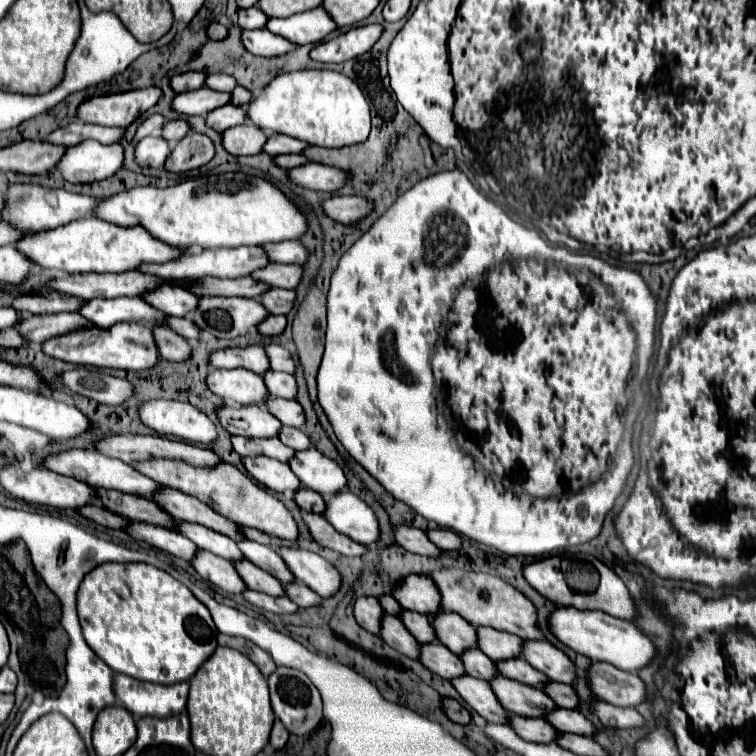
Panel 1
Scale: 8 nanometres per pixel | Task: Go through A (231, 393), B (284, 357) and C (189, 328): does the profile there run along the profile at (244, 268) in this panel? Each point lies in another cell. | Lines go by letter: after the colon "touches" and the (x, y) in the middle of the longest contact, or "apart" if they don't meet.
A: apart
B: apart
C: apart

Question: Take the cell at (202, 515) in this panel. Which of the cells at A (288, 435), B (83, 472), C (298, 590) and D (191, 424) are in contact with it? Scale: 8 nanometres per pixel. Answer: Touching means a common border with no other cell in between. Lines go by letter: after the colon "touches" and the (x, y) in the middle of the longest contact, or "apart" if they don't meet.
A: apart
B: touches (155, 491)
C: apart
D: apart

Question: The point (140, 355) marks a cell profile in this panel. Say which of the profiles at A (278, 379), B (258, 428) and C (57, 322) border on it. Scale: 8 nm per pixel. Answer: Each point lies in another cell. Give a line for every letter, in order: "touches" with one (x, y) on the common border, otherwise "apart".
A: apart
B: apart
C: touches (66, 333)

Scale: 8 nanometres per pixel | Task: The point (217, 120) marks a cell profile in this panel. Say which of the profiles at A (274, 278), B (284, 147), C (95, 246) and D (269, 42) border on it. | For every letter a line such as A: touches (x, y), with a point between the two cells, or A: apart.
A: apart
B: apart
C: apart
D: apart

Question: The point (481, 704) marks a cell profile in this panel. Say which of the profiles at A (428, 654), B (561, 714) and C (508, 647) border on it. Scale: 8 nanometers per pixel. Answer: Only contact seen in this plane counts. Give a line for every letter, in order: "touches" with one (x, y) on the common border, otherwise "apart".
A: touches (457, 675)
B: apart
C: apart

